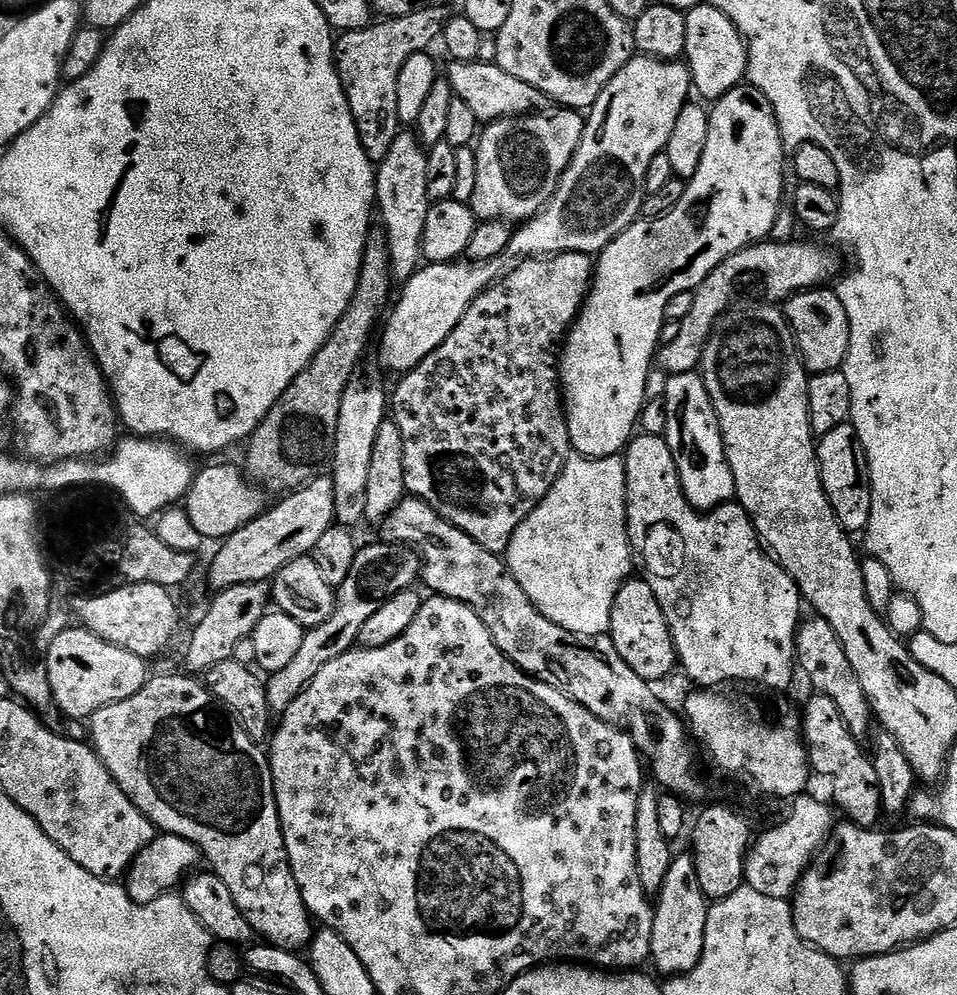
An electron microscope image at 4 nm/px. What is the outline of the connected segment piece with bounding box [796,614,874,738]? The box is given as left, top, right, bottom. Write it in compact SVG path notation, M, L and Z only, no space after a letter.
M812 614L809 617L809 620L807 617L801 623L796 634L796 659L799 671L808 675L809 682L816 687L814 689L819 695L830 698L838 706L850 734L857 738L864 738L864 735L867 737L873 731L874 717L872 707L868 705L866 690L862 690L862 682L858 682L854 666L850 666L850 658L846 658L846 650L842 650L842 642L838 642L834 626L830 626L830 622L826 622L818 615Z

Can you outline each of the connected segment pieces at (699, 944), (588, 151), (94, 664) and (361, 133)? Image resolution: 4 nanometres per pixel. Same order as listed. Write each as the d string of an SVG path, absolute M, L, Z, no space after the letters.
M673 855L670 871L666 874L666 882L662 882L660 895L655 897L656 913L651 913L650 923L652 937L650 946L651 963L656 963L658 971L664 978L682 976L694 970L702 958L702 950L706 946L706 918L710 901L702 894L702 886L698 883L696 866L691 855Z
M639 54L633 55L632 60L630 62L626 62L626 66L622 66L622 70L618 70L618 74L614 74L614 78L610 78L610 82L606 86L606 90L602 90L602 94L600 97L598 97L597 100L592 103L592 107L590 111L587 113L585 122L584 122L584 133L582 134L582 138L580 139L580 145L578 146L578 150L574 154L574 158L570 161L568 164L568 168L564 173L562 174L562 178L558 182L558 186L554 190L554 194L550 198L550 202L546 202L546 206L542 209L540 209L539 212L536 213L535 216L532 217L530 220L523 221L513 231L512 233L512 241L510 242L510 246L508 247L507 253L503 256L499 256L497 260L482 260L479 262L453 262L451 264L430 264L430 263L425 263L423 267L421 267L420 271L416 272L412 277L406 281L406 283L403 285L404 288L404 293L401 294L400 296L400 301L399 296L398 299L395 301L396 304L396 309L395 304L394 307L391 309L392 312L392 317L391 312L390 315L387 317L388 320L388 325L387 320L386 323L383 325L382 331L379 333L378 336L378 342L380 338L380 360L382 363L385 364L386 367L389 368L390 371L396 372L395 374L403 374L405 372L409 372L410 370L414 370L415 368L418 367L419 364L421 364L424 359L426 359L427 356L430 354L434 354L434 350L438 350L438 346L442 346L442 342L446 342L446 338L450 338L450 330L454 330L454 326L458 326L458 322L462 322L462 314L466 314L466 310L471 306L471 304L474 302L474 298L478 298L481 296L485 290L488 289L495 281L499 280L501 276L504 275L505 272L509 271L513 267L514 262L519 262L522 260L527 260L529 258L543 258L546 256L557 256L558 254L566 254L567 252L586 252L589 254L598 254L600 251L602 251L608 243L613 240L614 238L618 238L618 234L622 234L623 232L626 231L627 228L631 226L631 224L636 223L638 217L640 216L640 211L642 210L642 206L644 205L644 197L646 195L644 191L644 187L646 186L646 170L650 170L650 162L654 162L654 158L664 150L665 146L668 145L670 142L670 133L674 131L674 122L678 122L678 114L682 114L682 110L684 109L685 104L689 103L690 97L693 95L694 89L693 89L693 82L692 82L692 74L691 70L688 68L687 63L681 62L680 60L659 60L658 58L654 58L653 56L641 56Z
M69 626L52 639L46 653L47 664L46 683L52 691L55 707L72 722L87 721L115 700L138 694L150 679L149 661L98 638L98 634L83 626Z
M447 7L427 8L418 10L414 14L406 14L406 18L384 18L373 22L367 28L359 28L353 32L345 32L335 41L336 73L346 94L346 102L350 102L350 114L354 118L354 126L358 126L358 138L362 142L362 150L371 158L373 165L380 165L382 158L390 154L390 145L394 138L401 132L402 125L398 118L398 74L402 74L402 66L413 54L428 52L431 44L437 43L443 37L444 27L450 12Z

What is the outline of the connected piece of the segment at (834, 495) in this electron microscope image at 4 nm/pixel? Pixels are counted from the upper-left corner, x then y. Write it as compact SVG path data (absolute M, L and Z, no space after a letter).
M851 422L842 426L834 426L830 434L819 437L816 445L816 461L820 463L820 477L822 486L826 490L826 498L838 522L849 534L863 533L870 522L872 483L866 450L862 450L858 430L854 430Z

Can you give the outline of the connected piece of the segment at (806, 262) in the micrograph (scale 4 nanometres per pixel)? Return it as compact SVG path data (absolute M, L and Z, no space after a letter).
M792 240L789 244L772 243L751 244L748 248L738 250L738 254L730 254L726 262L722 262L696 287L690 314L679 320L678 338L659 349L658 368L664 374L677 376L699 369L704 347L708 345L708 339L720 323L720 317L733 307L732 295L739 288L764 288L764 296L768 299L765 301L769 305L780 306L794 294L827 285L828 279L837 275L836 256L828 248L820 249L818 245L807 244L804 240Z

